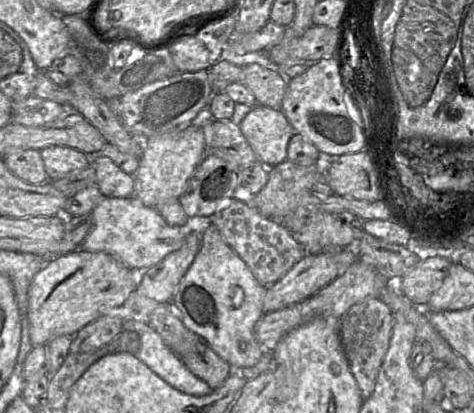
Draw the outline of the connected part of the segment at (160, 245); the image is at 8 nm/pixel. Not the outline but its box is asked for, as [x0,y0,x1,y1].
[79,195,190,271]

